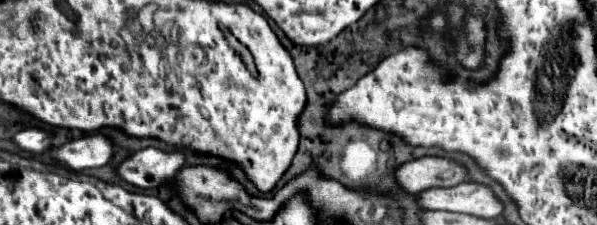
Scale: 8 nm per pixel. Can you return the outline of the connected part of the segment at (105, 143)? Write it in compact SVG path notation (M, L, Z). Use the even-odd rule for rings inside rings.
M88 134L60 148L52 148L52 158L70 166L76 172L88 168L100 168L110 162L112 154L114 154L114 142L104 134Z

